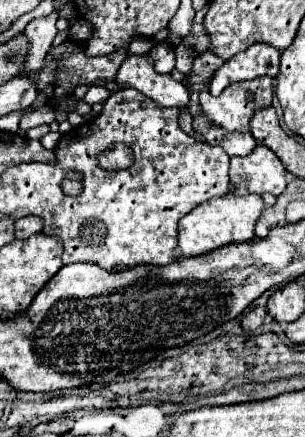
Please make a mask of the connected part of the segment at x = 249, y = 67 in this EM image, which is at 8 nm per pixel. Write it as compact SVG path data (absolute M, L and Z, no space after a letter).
M255 43L255 45L247 47L245 51L231 57L229 61L223 63L223 67L219 67L215 71L211 85L209 85L209 93L213 97L217 97L231 83L247 81L247 79L251 81L251 79L263 77L263 75L277 77L279 55L281 53L275 51L275 47L271 47L267 43Z

